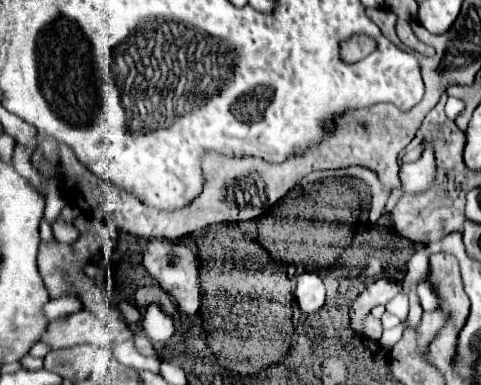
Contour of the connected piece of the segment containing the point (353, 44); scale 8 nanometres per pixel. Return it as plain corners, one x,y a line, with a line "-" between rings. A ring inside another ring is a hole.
354,36
342,42
342,58
346,62
358,62
362,58
364,48
366,48
366,36

